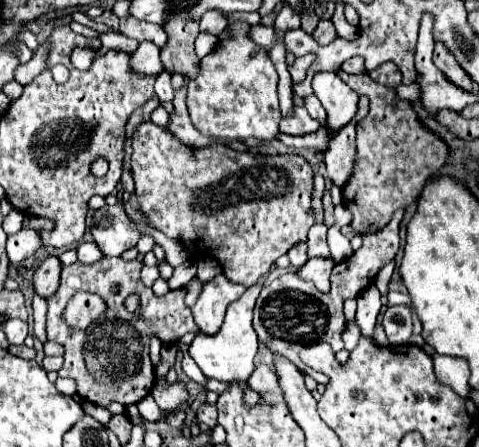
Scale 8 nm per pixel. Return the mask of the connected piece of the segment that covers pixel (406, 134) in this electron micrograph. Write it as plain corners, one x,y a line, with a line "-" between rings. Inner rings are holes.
337,73
359,95
369,95
369,113
357,123
357,163
355,173
343,189
343,203
353,213
351,227
363,233
375,233
383,229
393,213
407,207
423,189
429,175
441,169
447,161
447,145
427,131
409,101
397,97
395,89
375,83
367,73
349,75

